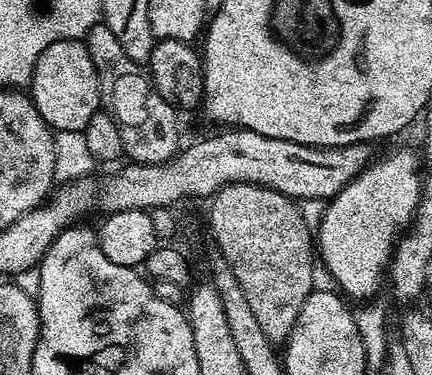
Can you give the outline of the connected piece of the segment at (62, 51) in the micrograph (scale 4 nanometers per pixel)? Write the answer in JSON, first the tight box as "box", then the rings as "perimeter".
{"box":[30,39,101,132],"perimeter":[[[79,39],[54,41],[54,45],[42,49],[34,65],[30,98],[53,132],[83,132],[90,117],[101,110],[98,73],[94,73],[94,61],[90,61],[87,42]]]}

